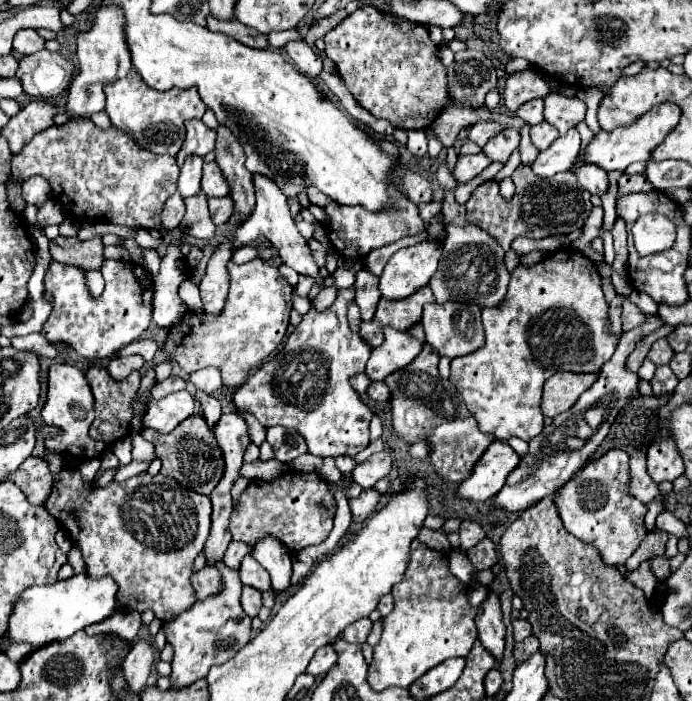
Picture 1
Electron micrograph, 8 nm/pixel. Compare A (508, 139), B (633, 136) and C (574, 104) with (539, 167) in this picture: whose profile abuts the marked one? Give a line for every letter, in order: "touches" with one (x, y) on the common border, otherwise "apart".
A: apart
B: touches (577, 155)
C: touches (567, 131)

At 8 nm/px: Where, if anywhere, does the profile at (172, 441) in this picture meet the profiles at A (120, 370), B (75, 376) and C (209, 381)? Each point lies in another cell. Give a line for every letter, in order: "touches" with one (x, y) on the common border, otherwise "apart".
A: apart
B: apart
C: apart

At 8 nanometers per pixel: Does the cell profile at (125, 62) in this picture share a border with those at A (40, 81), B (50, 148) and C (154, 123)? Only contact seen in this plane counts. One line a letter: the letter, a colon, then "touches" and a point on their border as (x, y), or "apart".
A: touches (74, 78)
B: touches (80, 117)
C: touches (112, 82)

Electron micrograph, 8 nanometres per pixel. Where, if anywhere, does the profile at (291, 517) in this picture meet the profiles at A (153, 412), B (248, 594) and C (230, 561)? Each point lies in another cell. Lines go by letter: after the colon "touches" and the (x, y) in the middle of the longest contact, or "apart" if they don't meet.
A: apart
B: apart
C: touches (242, 542)

